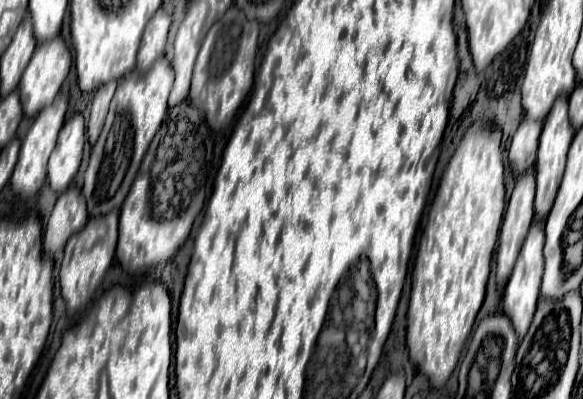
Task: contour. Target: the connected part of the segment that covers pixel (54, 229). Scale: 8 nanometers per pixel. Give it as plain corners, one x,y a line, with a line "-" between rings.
71,185
69,189
65,189
57,201
55,207
49,215
47,221
47,229
45,229
45,239
43,239
43,247
47,253
55,253
61,251
67,243
67,239
81,231
83,225
87,223
87,207
85,207
85,197
81,195
81,191

